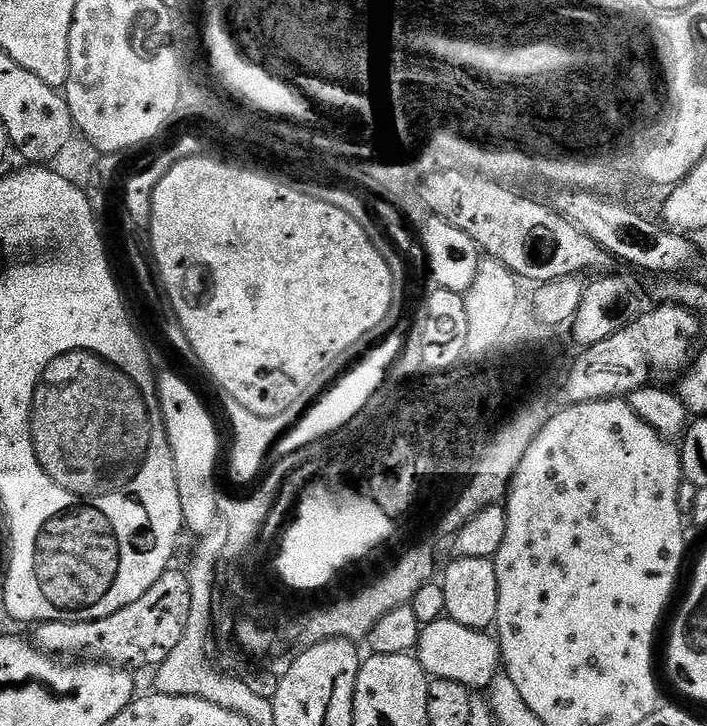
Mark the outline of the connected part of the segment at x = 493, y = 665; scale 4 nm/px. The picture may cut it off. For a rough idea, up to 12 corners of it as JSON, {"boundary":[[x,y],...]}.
{"boundary":[[447,618],[420,629],[429,677],[487,690],[501,675],[495,635]]}

